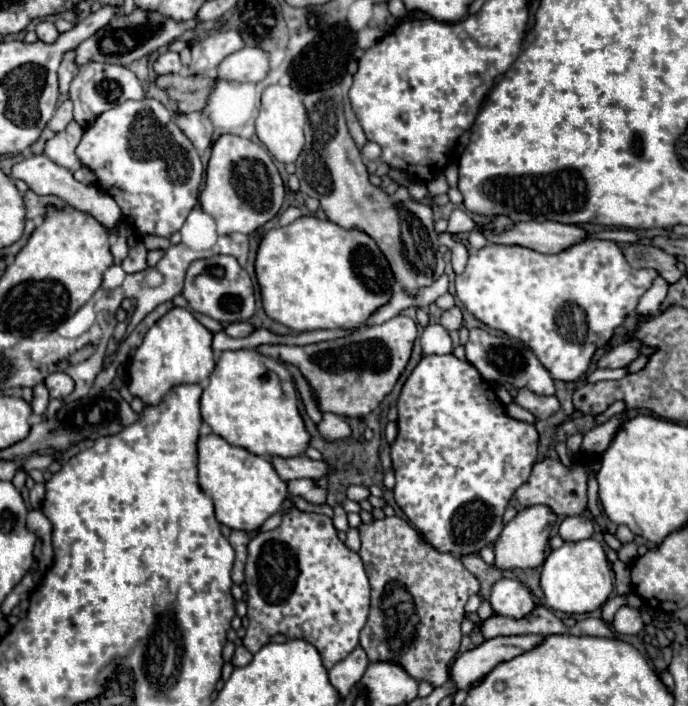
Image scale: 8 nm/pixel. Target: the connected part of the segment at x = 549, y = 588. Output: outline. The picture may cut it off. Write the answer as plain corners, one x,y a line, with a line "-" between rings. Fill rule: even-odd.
588,538
580,542
564,542
562,548
552,550
542,566
540,588
544,592
546,606
564,614
586,614
600,608
612,592
612,566
606,560
604,548
598,540

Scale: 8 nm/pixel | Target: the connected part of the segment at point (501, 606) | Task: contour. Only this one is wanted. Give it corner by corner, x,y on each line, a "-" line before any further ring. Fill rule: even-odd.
508,578
494,584
490,604
496,614
504,614
512,618
522,618
536,606
528,590
520,582

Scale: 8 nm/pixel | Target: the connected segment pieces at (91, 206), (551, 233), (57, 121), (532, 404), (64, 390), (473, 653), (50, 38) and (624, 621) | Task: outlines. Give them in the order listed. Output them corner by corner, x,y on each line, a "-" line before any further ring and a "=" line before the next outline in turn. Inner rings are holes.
40,154
40,156
30,156
22,162
16,162
12,166
12,178
14,180
24,180
28,184
28,188
36,194
54,194
58,198
62,198
68,206
74,206
82,212
88,212
92,214
98,222
102,222
106,226
108,232
114,232
116,224
122,220
122,212
118,208
118,204
112,200
112,196
108,192
104,192
102,188
98,186
84,186
82,182
78,182
74,178
74,174
58,164
54,164
48,156
=
520,222
504,234
484,232
490,242
498,244
518,244
542,254
556,254
580,244
588,238
588,232
574,224
556,224
556,222
=
64,100
64,102
58,104
56,114
54,114
52,120
48,122
48,128
50,128
52,132
62,132
70,122
72,122
72,102
70,102
70,100
=
520,388
514,396
514,402
522,408
530,410
538,420
546,420
548,416
558,412
558,398
556,396
536,396
528,392
528,388
=
52,372
52,374
48,374
46,380
44,380
44,384
48,388
50,398
64,398
64,396
68,396
74,390
72,378
68,374
64,374
64,372
=
496,636
484,640
476,648
466,650
464,654
458,654
458,658
454,658
448,668
448,678
458,690
464,690
472,682
488,674
488,670
492,670
498,662
510,660
534,648
542,640
544,636
=
40,22
38,26
36,26
36,34
38,34
38,38
40,40
44,40
44,42
54,42
56,38
58,38
58,30
56,30
56,26
52,24
52,22
=
622,606
616,612
612,626
618,634
638,634
644,628
644,620
640,616
640,610
630,608
630,606

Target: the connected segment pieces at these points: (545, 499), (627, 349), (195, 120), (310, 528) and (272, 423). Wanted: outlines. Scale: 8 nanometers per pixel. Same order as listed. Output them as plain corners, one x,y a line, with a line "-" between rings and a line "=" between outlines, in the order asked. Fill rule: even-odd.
544,458
534,464
532,474
528,482
524,482
514,494
522,506
534,506
534,504
546,504
550,506
558,516
578,516
586,508
586,466
574,464
570,470
562,466
560,460
=
622,342
598,360
598,368
622,368
630,364
638,356
638,352
640,352
638,342
=
200,112
180,114
176,118
176,124
186,134
186,138
194,144
196,150
204,152
212,144
212,124
208,118
200,116
=
294,508
282,518
278,528
270,532
258,532
248,544
246,586
250,630
246,630
244,646
252,654
266,646
272,636
284,634
286,638
310,642
322,656
324,666
330,670
338,660
344,660
354,648
358,648
360,630
368,620
370,584
360,556
338,540
332,518
324,514
300,512
=
228,350
216,360
216,368
202,390
202,420
214,434
256,456
298,456
308,446
308,432
298,414
296,390
290,372
256,350

